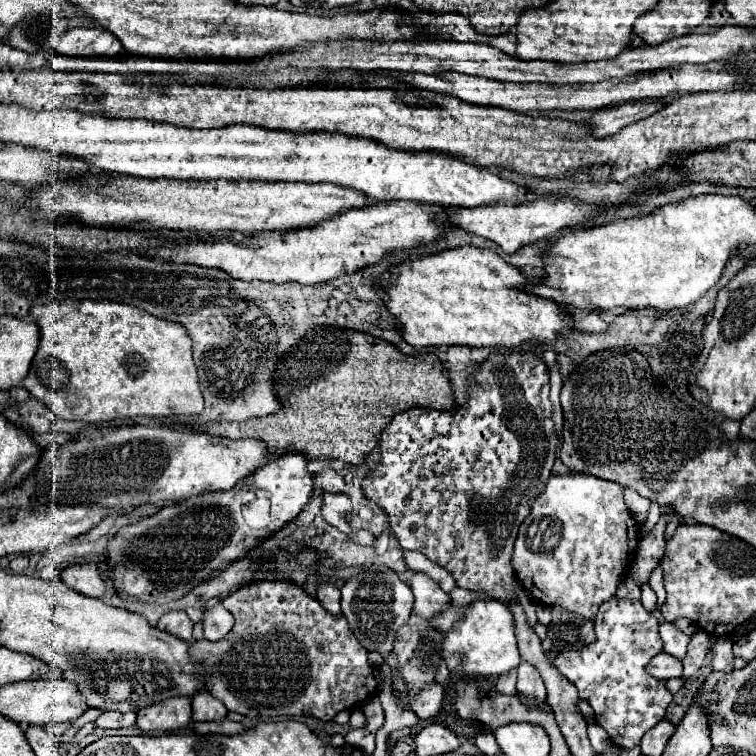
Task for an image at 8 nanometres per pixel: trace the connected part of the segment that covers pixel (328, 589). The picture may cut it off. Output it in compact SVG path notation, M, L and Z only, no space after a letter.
M325 583L325 585L321 585L321 587L317 589L317 597L319 597L321 605L323 605L329 613L337 615L335 611L339 611L339 609L341 609L341 607L339 607L339 601L341 601L341 591L339 591L337 587L333 587L333 585Z

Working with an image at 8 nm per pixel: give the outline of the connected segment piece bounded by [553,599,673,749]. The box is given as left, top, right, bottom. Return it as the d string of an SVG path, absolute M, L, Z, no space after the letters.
M609 599L605 601L595 615L595 635L597 641L581 651L565 651L553 659L553 665L579 689L579 697L587 699L595 711L597 723L609 733L611 741L619 747L631 749L639 745L641 737L655 727L663 717L667 705L673 701L673 695L665 689L665 681L645 673L649 659L663 651L663 641L659 637L659 619L645 611L641 601L631 599Z

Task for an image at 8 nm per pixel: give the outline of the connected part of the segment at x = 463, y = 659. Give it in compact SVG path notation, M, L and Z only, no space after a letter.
M473 601L465 613L465 619L453 625L443 641L443 657L451 675L471 681L481 677L501 677L521 663L513 613L499 601Z

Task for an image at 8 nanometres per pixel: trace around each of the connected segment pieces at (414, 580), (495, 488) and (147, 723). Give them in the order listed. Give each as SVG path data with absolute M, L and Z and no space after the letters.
M413 573L409 579L409 587L415 595L415 605L413 613L425 619L433 619L439 613L447 611L451 607L451 597L445 593L439 583L435 583L429 575L425 573Z
M493 353L487 361L483 361L481 369L475 373L475 385L471 387L471 399L455 407L451 411L437 411L437 409L425 409L425 407L415 407L409 411L403 411L393 417L393 421L383 429L381 435L381 463L373 471L371 477L363 481L363 491L369 499L379 503L387 513L389 513L389 523L391 531L397 535L399 543L403 549L411 551L421 551L427 559L433 563L439 563L445 567L457 581L459 587L471 589L471 591L485 591L495 599L507 599L511 597L511 587L515 581L513 565L511 565L511 553L513 553L513 543L517 539L519 525L523 519L529 515L535 499L543 493L551 469L555 463L555 451L557 451L557 435L553 429L551 421L551 403L549 403L549 373L543 363L543 359L535 357L533 353Z
M171 697L137 711L141 731L175 731L191 723L191 697Z

